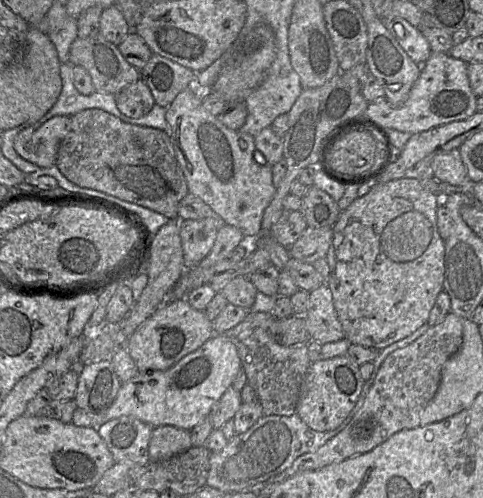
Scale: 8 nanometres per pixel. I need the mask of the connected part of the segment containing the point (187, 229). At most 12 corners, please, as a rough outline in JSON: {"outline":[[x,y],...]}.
{"outline":[[218,216],[179,220],[185,269],[209,253]]}

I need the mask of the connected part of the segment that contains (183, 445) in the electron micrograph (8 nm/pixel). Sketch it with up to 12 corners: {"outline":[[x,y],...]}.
{"outline":[[153,427],[150,461],[168,459],[190,447],[190,431]]}

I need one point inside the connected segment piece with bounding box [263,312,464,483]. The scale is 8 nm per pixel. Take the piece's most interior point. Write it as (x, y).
(408, 379)

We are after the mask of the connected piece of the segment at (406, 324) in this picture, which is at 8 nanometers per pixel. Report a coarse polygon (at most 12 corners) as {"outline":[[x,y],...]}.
{"outline":[[368,186],[325,257],[350,344],[427,324],[443,290],[442,196]]}

